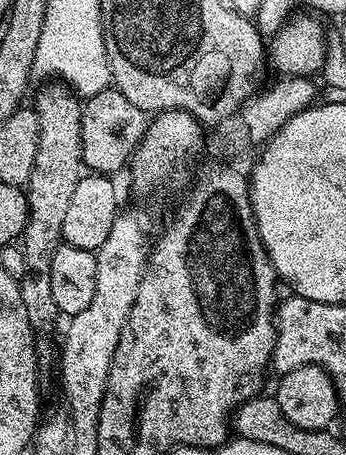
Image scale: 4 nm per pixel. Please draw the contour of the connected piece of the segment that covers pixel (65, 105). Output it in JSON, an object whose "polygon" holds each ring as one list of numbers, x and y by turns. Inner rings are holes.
{"polygon":[[46,83,32,102,32,108,38,115,38,150,36,163,32,167,32,175,26,180,26,226,22,228,20,248,26,260,26,273,20,278,24,311,28,311,28,323,34,328,39,338,46,337,58,325,60,314,56,307,56,299,52,299,52,255,56,255,59,245,63,244,62,228,64,215,68,212,68,199,72,199,72,191,76,191,76,183,84,175,82,159,82,106,83,102,65,84]]}

